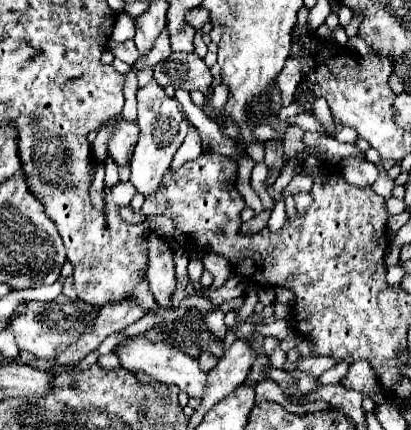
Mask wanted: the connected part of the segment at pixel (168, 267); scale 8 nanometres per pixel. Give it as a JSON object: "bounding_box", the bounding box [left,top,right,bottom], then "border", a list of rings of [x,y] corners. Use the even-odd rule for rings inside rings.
{"bounding_box":[146,232,176,310],"border":[[[156,232],[150,234],[148,242],[150,242],[150,254],[148,254],[146,276],[148,276],[150,288],[156,296],[156,302],[162,308],[172,310],[174,306],[170,300],[176,288],[176,276],[174,276],[174,260],[172,260],[170,246]]]}

